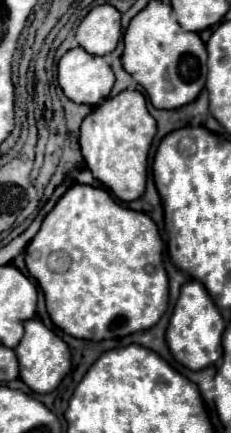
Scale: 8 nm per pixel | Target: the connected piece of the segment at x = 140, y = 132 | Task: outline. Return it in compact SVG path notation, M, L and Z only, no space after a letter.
M124 90L98 104L80 126L80 148L94 178L124 202L136 200L146 188L148 150L156 134L156 120L146 108L146 98L138 90Z

